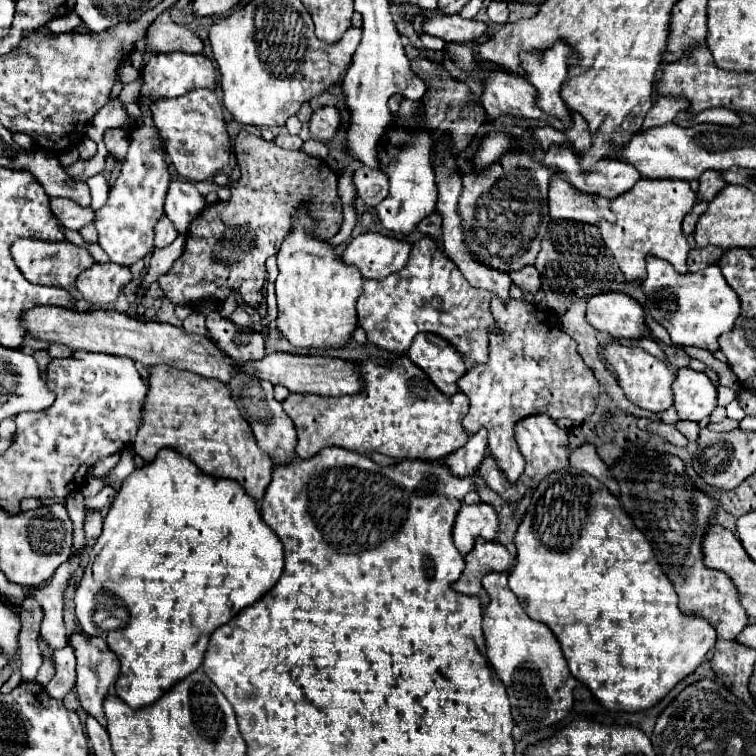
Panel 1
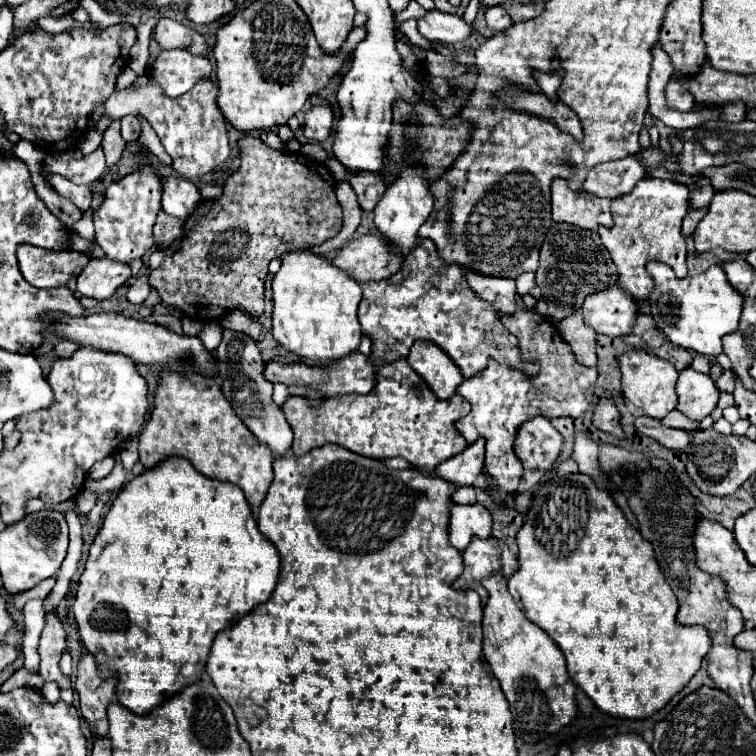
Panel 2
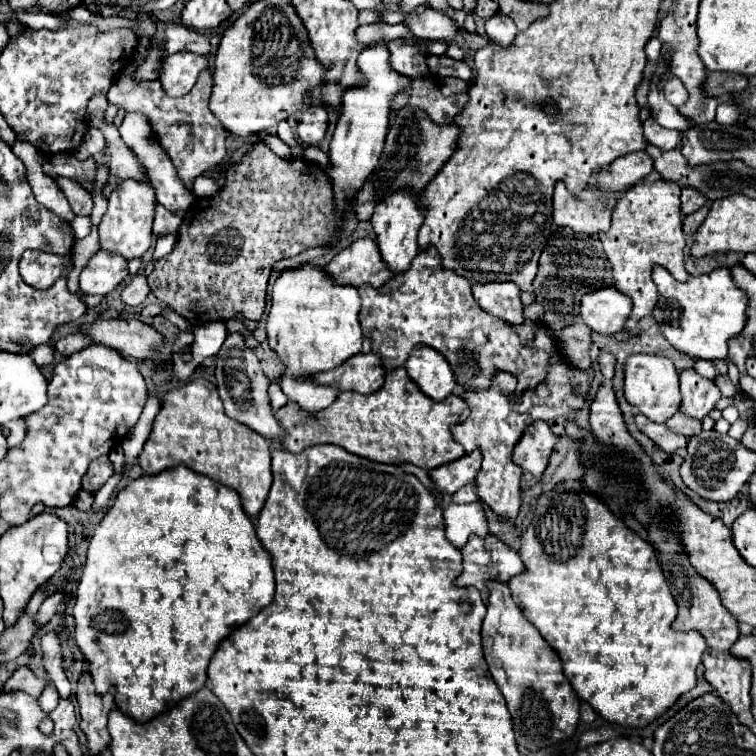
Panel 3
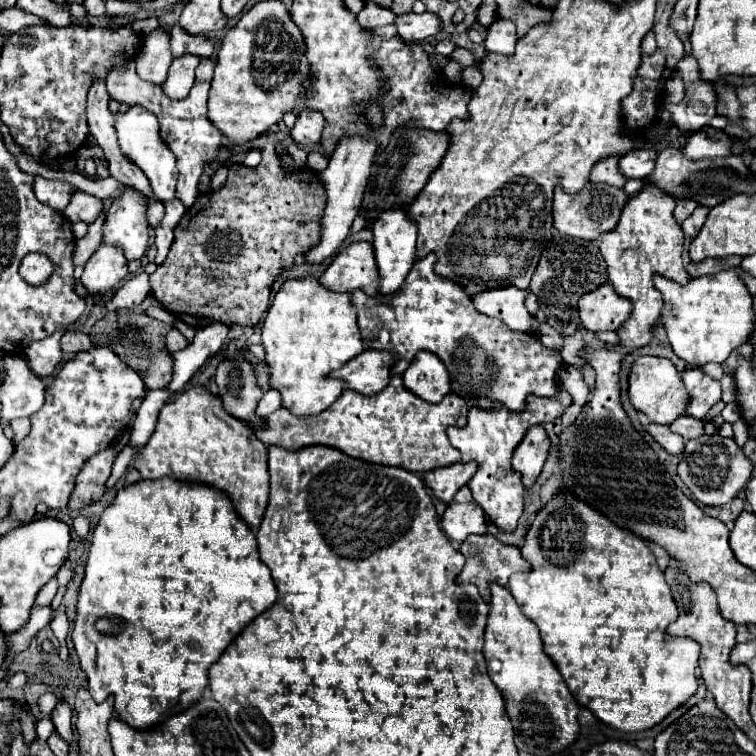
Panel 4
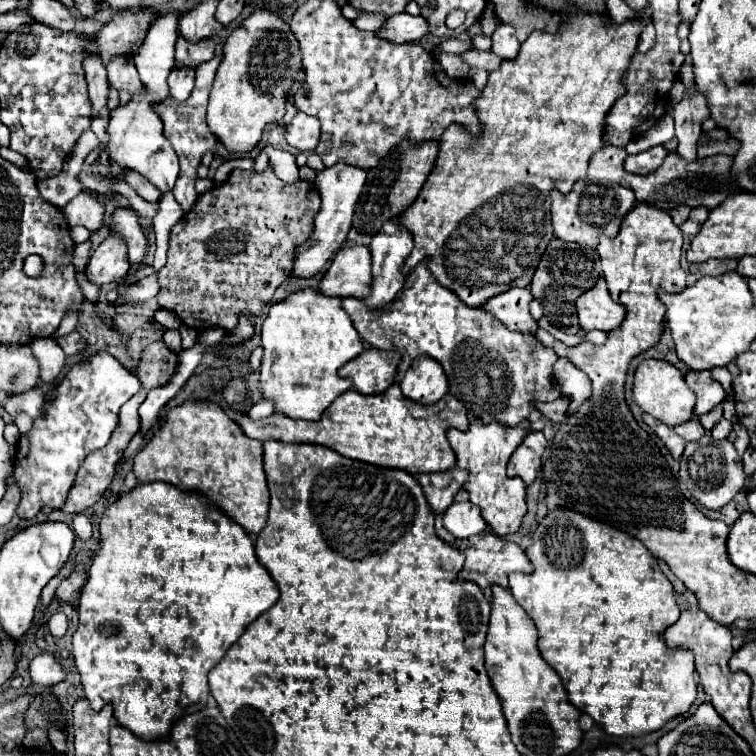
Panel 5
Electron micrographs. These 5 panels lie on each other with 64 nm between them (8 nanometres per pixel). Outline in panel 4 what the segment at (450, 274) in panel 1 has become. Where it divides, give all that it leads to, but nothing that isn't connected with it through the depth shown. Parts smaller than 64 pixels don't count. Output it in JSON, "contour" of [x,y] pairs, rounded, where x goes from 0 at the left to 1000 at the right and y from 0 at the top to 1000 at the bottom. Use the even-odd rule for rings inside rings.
{"contour":[[[574,336],[550,344],[545,354],[553,360],[545,357],[532,384],[519,389],[511,402],[481,392],[481,386],[463,386],[479,450],[489,452],[492,460],[526,466],[534,489],[550,466],[563,463],[577,468],[593,487],[598,519],[614,529],[627,529],[630,540],[638,542],[669,534],[675,545],[690,545],[696,524],[733,524],[738,519],[735,492],[743,479],[741,466],[720,460],[709,444],[677,439],[664,423],[635,415],[614,381],[574,362],[574,347]]]}

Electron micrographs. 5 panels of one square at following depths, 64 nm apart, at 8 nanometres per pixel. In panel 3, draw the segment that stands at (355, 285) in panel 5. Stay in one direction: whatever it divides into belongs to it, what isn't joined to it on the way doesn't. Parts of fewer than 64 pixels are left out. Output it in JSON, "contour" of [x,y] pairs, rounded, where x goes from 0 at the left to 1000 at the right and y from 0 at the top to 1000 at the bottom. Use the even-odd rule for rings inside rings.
{"contour":[[[476,315],[460,328],[450,331],[429,360],[434,360],[434,365],[444,376],[471,381],[476,376],[503,381],[519,365],[519,360],[513,360],[513,354],[508,354],[508,347],[503,344],[503,331],[497,328],[497,320],[489,315]]]}

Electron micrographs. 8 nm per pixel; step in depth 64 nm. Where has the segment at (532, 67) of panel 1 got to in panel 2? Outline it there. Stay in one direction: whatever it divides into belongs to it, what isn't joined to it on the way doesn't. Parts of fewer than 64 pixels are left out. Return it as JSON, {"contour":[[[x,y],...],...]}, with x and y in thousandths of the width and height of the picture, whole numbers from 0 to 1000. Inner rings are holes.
{"contour":[[[730,79],[730,85],[735,87],[735,95],[730,98],[706,98],[709,101],[709,108],[712,114],[717,116],[717,122],[728,130],[728,132],[735,132],[735,119],[741,114],[741,101],[743,101],[743,90],[741,90],[741,82],[738,79]]]}

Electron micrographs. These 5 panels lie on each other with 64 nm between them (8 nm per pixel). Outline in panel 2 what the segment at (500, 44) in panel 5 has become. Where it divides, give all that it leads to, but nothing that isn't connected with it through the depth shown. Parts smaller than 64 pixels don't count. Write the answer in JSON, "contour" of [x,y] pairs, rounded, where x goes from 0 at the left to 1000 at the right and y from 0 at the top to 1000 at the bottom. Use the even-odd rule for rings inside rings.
{"contour":[[[651,8],[651,11],[646,11],[646,16],[643,16],[643,32],[646,32],[648,40],[664,45],[664,42],[672,40],[680,29],[675,26],[672,16],[669,16],[664,8]]]}

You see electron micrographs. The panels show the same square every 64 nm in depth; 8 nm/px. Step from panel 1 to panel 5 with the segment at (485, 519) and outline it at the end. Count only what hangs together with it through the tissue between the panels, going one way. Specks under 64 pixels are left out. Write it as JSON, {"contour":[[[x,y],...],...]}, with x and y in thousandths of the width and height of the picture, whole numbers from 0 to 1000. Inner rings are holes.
{"contour":[[[598,664],[587,677],[587,698],[606,714],[643,701],[643,693],[624,664]]]}

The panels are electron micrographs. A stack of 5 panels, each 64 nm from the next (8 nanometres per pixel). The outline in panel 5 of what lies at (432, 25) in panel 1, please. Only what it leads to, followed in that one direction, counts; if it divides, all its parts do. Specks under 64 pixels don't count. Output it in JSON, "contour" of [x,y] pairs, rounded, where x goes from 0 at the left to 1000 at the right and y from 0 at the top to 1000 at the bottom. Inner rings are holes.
{"contour":[[[537,16],[516,21],[508,26],[508,32],[497,40],[497,48],[519,56],[519,58],[534,58],[534,56],[550,56],[561,45],[566,45],[566,32],[558,21],[542,21]]]}

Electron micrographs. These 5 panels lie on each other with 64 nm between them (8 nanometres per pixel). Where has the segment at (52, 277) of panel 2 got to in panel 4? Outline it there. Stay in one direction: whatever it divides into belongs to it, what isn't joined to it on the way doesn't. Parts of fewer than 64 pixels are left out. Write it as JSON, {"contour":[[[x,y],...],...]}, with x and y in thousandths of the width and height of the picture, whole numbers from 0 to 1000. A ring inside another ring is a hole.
{"contour":[[[37,336],[26,349],[26,365],[40,376],[58,376],[58,370],[69,362],[69,347],[58,336]]]}

